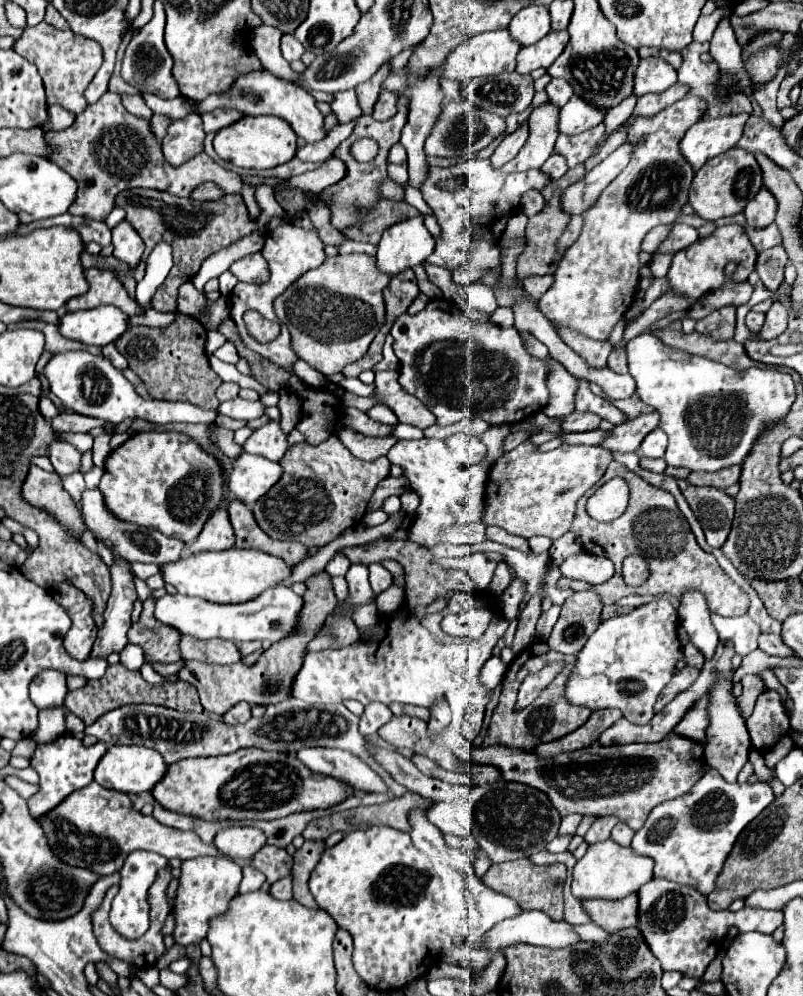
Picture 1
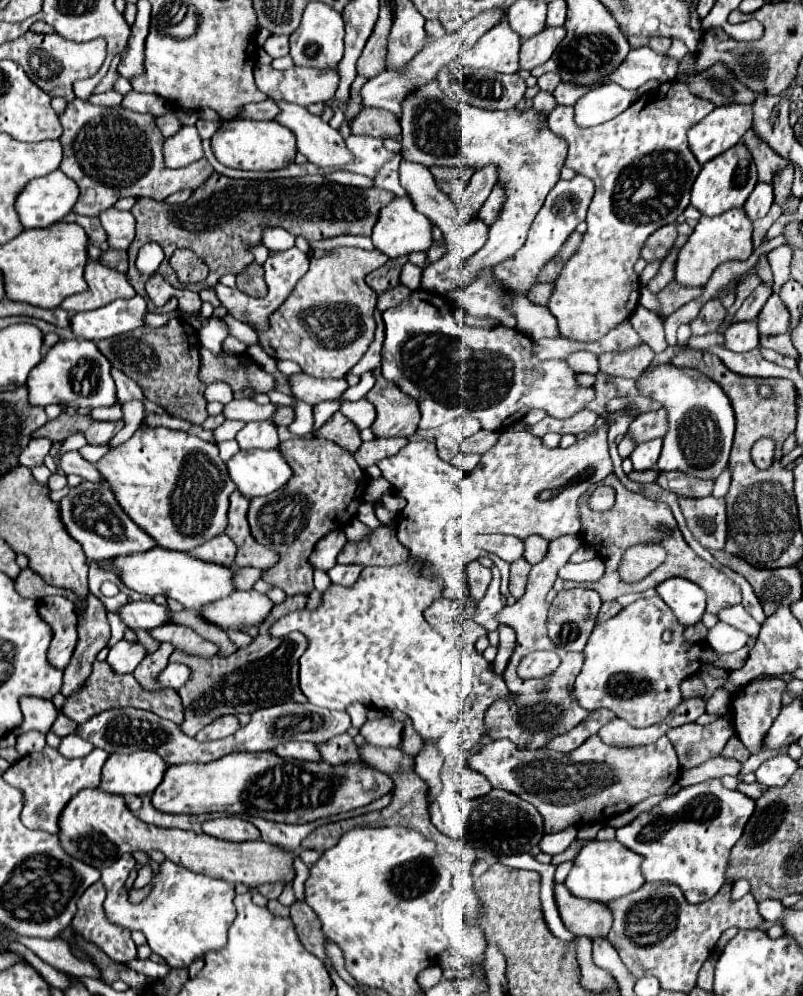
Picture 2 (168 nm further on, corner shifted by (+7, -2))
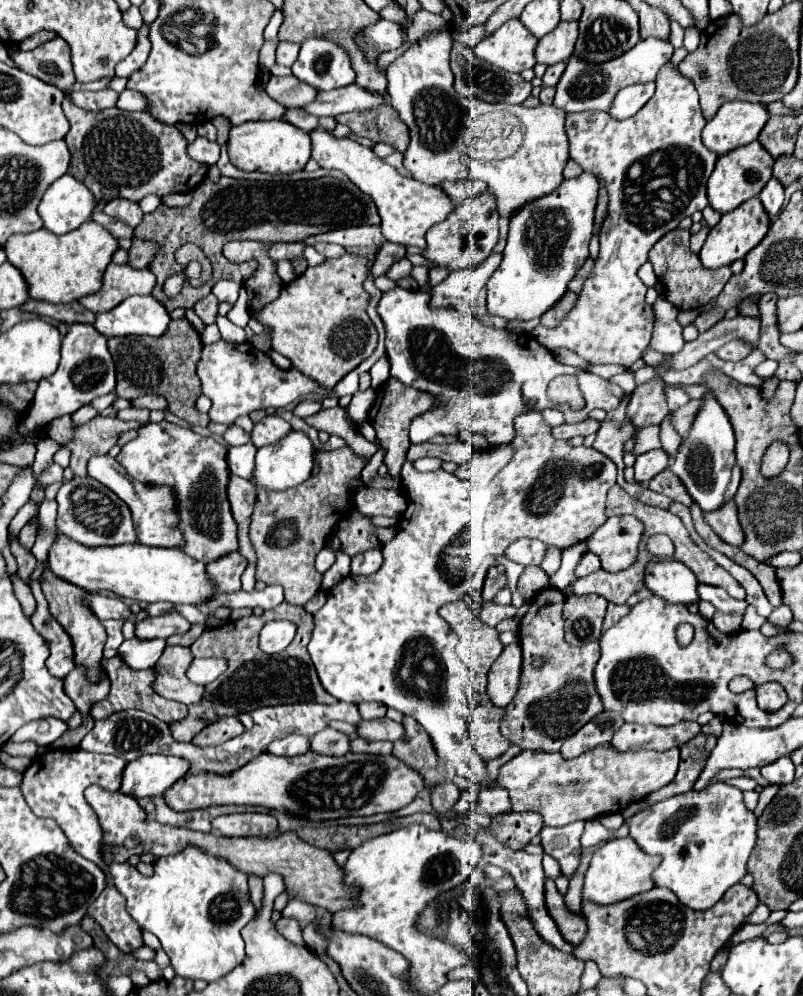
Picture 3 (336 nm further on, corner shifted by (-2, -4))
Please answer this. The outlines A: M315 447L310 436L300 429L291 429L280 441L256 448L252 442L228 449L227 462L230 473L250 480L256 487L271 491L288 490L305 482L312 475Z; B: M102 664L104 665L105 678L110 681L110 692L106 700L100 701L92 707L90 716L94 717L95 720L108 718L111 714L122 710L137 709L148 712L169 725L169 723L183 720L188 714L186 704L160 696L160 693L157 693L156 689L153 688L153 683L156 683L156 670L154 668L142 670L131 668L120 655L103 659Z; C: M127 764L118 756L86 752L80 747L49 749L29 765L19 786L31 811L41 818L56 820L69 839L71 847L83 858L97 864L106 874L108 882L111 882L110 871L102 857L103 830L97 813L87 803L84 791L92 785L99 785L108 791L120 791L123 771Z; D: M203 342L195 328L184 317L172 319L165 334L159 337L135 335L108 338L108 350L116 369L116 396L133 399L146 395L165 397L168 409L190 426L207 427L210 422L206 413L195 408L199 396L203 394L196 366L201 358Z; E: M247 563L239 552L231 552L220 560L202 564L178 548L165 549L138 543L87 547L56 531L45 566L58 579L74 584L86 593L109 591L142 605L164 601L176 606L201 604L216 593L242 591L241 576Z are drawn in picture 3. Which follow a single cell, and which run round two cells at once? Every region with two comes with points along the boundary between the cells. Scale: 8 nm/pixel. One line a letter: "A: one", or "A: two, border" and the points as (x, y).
A: two, border (257, 448), (253, 471), (254, 482)
B: one
C: one
D: one
E: two, border (206, 564), (205, 575), (216, 592)

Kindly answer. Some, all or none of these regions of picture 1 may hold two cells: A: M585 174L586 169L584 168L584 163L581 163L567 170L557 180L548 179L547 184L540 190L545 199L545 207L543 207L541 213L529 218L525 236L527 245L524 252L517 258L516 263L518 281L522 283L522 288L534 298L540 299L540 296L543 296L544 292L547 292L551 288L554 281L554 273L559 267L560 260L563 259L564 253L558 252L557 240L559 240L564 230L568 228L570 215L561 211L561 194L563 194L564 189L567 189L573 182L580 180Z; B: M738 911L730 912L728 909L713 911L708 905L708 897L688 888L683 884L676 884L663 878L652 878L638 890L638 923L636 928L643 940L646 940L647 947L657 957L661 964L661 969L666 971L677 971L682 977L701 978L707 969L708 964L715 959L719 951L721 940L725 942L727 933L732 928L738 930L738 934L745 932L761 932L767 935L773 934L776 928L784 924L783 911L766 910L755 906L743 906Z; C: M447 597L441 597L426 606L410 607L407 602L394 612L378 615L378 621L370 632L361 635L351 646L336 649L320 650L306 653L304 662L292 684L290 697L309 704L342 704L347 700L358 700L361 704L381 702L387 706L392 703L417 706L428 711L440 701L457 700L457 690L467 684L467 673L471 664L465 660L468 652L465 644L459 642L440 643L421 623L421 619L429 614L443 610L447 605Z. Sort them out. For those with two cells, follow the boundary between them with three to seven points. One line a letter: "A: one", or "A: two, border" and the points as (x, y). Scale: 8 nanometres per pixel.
A: two, border (553, 275), (530, 275), (520, 281)
B: one
C: one

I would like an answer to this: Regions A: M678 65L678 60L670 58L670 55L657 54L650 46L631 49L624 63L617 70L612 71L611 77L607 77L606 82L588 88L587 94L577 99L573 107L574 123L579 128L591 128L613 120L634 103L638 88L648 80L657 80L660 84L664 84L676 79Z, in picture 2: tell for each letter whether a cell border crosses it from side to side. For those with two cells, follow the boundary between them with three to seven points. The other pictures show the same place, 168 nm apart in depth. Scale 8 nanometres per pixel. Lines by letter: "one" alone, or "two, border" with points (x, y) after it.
A: two, border (606, 82), (614, 82), (626, 89), (636, 91)

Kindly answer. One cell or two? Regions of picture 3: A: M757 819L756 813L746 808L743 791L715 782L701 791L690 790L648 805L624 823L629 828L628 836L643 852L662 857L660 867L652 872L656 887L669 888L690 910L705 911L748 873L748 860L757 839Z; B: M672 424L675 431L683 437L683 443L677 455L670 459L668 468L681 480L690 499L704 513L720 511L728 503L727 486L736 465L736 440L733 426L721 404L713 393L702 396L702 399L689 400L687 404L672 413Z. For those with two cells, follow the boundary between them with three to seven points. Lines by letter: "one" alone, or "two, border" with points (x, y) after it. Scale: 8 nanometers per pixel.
A: one
B: two, border (702, 399), (696, 416), (684, 437)

